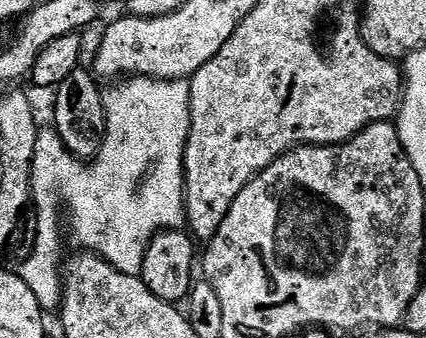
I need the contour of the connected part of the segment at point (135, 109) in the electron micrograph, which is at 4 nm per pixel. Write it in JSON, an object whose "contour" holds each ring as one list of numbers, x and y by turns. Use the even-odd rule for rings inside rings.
{"contour":[[127,77,122,81,116,82,112,91,108,90,105,95,107,105,107,136,103,139,103,148,100,149,98,155,90,161,84,161,73,157,73,153,69,153,65,149,65,145,61,141,61,137,53,129,40,130,37,137,37,145,33,153,33,165,31,166,31,198,35,211,35,244,31,247,31,252,27,255,27,260,20,267,17,267,17,273,25,281,25,285,29,285,29,290,33,292,33,297,37,297,40,307,44,312,58,312,63,302,63,275,61,268,65,263,65,254,63,255,63,207,67,210,67,215,71,218,71,235,80,243,84,252,100,255,109,265,113,265,121,273,129,273,130,275,142,276,143,262,145,261,145,253,149,249,149,245,153,241,155,235,159,235,162,231,178,231,186,224,187,206,185,205,185,197,183,196,183,158,185,157,185,145,189,137,189,93,191,92,191,84,185,79,144,79,142,77]]}

